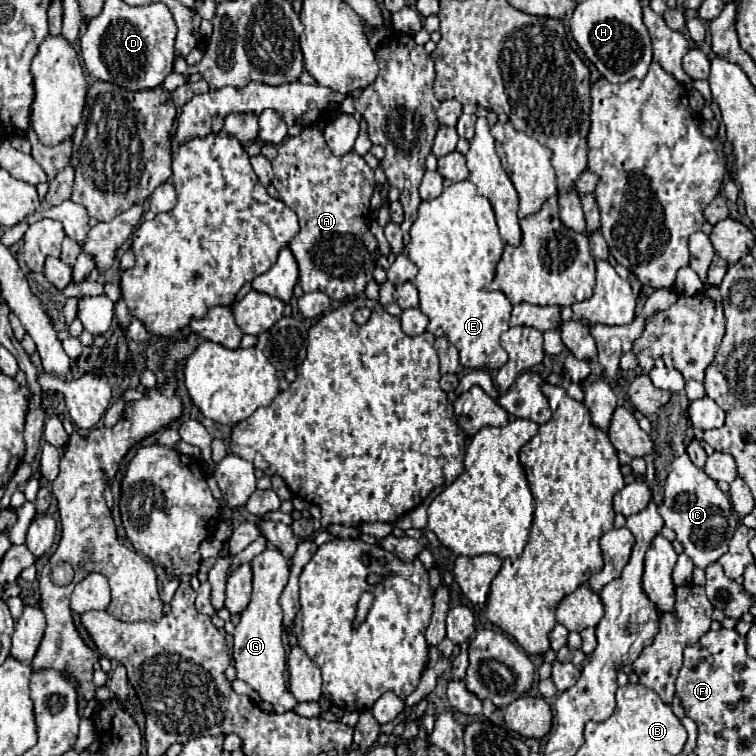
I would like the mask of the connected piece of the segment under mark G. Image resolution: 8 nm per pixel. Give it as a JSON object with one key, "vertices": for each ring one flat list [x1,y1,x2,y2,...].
{"vertices":[[267,545,267,549,251,561,252,592,249,607,241,613,241,621,235,629,233,641,233,663,237,669,237,679,251,685,259,697,273,705,275,713,291,711,297,701,287,691,285,685,285,651,281,643,283,635,283,613,279,605,279,595,289,577,289,561,281,555,277,547]]}

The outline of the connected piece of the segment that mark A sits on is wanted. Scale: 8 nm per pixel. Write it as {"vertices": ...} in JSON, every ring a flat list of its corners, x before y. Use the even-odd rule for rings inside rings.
{"vertices":[[305,127,297,137,289,137,279,145,279,155,271,161,273,163,273,187,279,191,281,201,293,209,299,217,301,231,291,239,289,249,293,251,299,263,299,283,305,293,309,291,323,291,335,301,351,299,365,291,365,285,373,279,377,253,377,239,369,231,371,211,369,201,375,191,375,177,373,169,359,157,355,151,335,157,325,143,323,131,317,127]]}

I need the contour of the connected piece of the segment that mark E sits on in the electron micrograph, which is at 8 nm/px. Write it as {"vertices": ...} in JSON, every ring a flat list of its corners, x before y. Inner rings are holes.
{"vertices":[[471,181,453,183,445,187,441,197,423,201,419,205,417,219,409,235,411,235,411,241,407,243,407,255,419,267,419,273,413,283,419,291,421,311,429,317,427,331,433,333,435,337,445,337,449,343,453,343,459,349,463,367,469,367,469,369,485,367,485,371,501,369,507,363,507,353,499,343,499,337,509,329,511,303,499,291,485,291,485,287,495,277,495,267,505,247,505,241,499,235,499,227,495,223,495,215,489,199,479,195]]}

